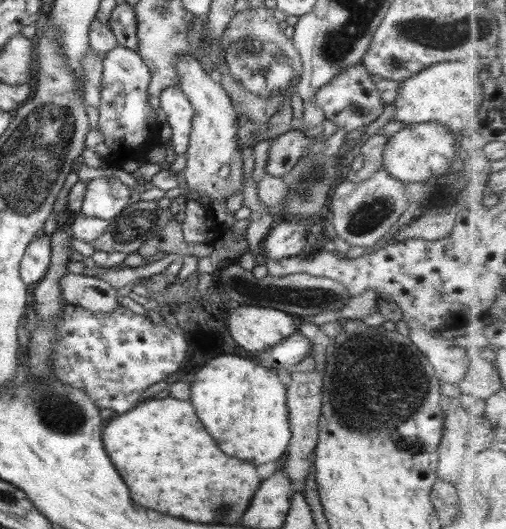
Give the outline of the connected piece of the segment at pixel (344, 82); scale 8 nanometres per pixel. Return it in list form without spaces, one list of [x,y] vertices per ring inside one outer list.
[[[361,62],[348,66],[346,70],[334,76],[328,84],[318,90],[314,102],[322,110],[325,119],[336,124],[338,129],[344,130],[346,135],[376,121],[385,108],[376,83],[372,81],[371,74]]]

